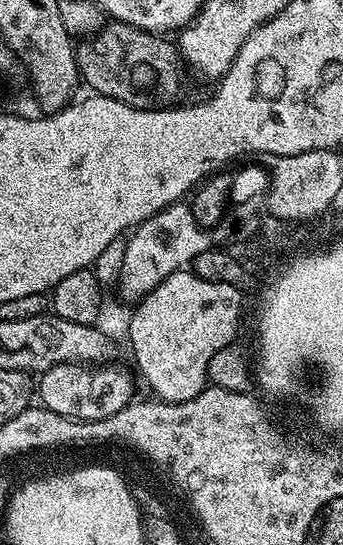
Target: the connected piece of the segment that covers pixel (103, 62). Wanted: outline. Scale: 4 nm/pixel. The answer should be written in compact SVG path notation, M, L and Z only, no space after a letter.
M109 20L106 26L91 36L87 41L77 44L78 72L84 85L88 85L93 94L101 97L111 97L117 101L123 101L125 105L145 106L154 102L162 107L170 107L182 93L182 68L184 62L178 52L177 46L165 36L152 34L146 30L132 27L123 21Z

